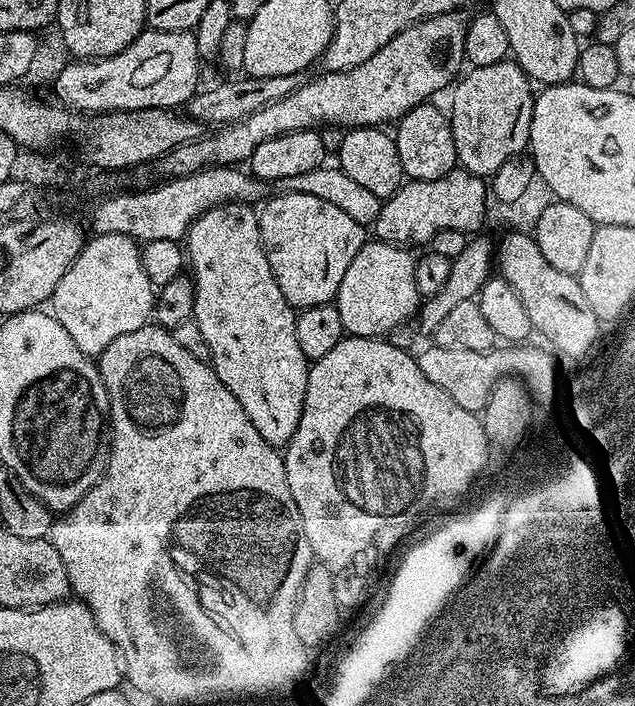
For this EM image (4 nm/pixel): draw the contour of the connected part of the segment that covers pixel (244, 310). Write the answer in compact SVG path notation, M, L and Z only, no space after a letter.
M219 204L199 216L186 237L186 260L196 293L192 315L206 338L208 360L222 378L226 390L242 402L242 410L254 422L254 430L273 446L287 446L298 430L306 398L306 378L310 362L298 346L294 334L297 309L286 302L286 294L278 290L278 282L266 262L266 250L260 237L260 218L251 204Z

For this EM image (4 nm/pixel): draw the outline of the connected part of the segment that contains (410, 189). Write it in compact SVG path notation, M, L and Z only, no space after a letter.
M455 167L442 178L433 180L408 180L400 189L381 203L374 225L375 239L388 244L413 246L431 245L432 239L442 230L458 230L476 234L484 224L488 212L490 188L485 177L470 174L462 167Z

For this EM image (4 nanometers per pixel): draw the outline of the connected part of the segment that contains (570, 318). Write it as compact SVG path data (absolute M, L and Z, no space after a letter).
M508 232L501 238L494 254L494 264L499 275L522 298L522 306L526 306L526 314L530 314L530 322L537 333L541 332L557 353L564 356L584 356L596 344L596 327L598 321L594 310L586 302L586 294L582 294L582 286L576 276L562 274L562 270L554 270L542 250L538 250L538 242L524 232Z

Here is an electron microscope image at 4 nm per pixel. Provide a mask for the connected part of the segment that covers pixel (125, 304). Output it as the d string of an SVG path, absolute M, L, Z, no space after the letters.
M126 234L93 235L78 258L74 258L66 274L62 274L62 282L54 286L50 312L58 322L62 322L66 334L74 338L74 346L78 346L82 354L93 358L101 356L114 338L122 338L122 334L130 334L130 330L144 327L154 316L154 287L143 268L141 245Z

